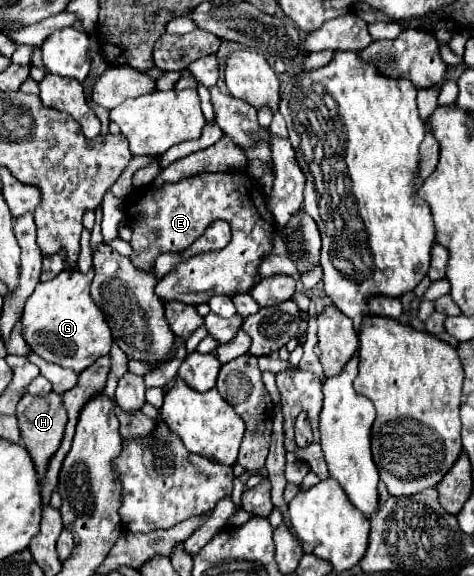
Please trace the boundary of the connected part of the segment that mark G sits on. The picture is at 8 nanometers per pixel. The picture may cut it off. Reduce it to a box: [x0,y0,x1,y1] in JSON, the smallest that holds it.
[23,270,111,374]

